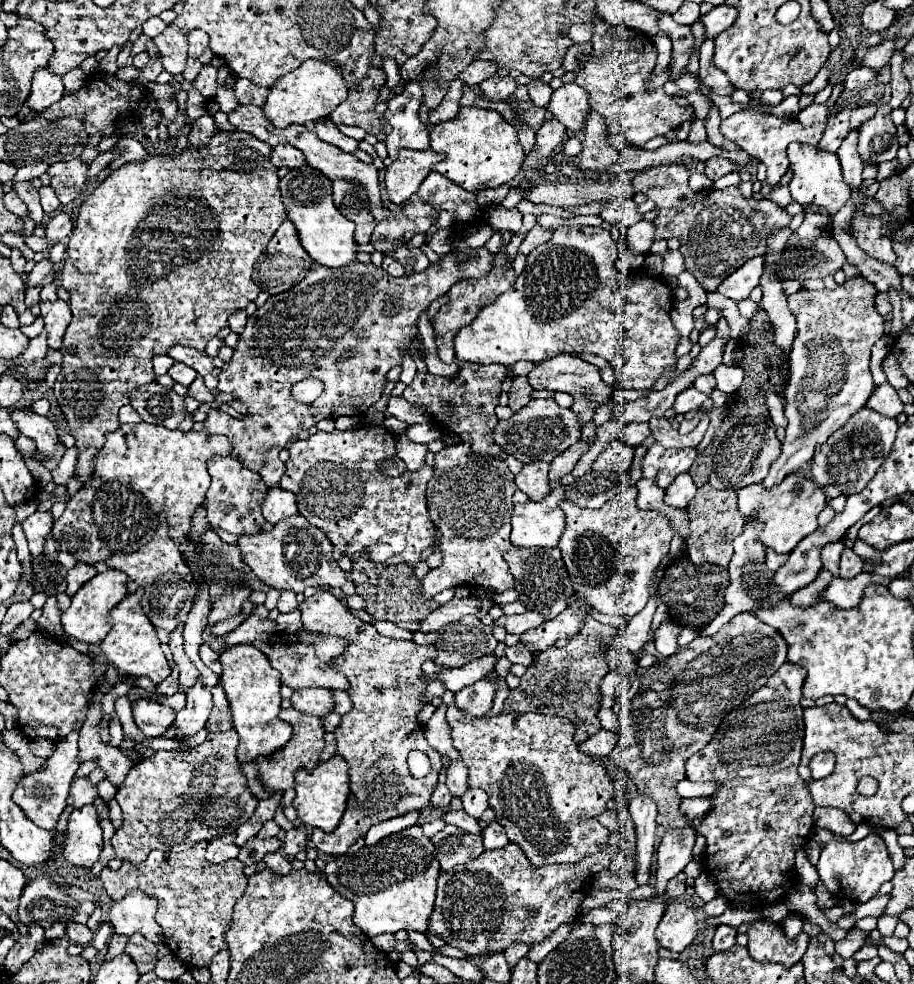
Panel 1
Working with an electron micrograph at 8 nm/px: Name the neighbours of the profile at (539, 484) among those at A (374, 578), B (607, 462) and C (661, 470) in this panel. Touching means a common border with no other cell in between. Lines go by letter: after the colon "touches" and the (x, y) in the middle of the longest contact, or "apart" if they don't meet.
A: apart
B: apart
C: apart

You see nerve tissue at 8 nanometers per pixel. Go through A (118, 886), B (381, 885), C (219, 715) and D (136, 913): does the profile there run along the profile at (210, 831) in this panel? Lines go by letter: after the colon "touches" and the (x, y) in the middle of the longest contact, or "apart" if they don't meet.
A: touches (165, 851)
B: apart
C: touches (221, 730)
D: apart

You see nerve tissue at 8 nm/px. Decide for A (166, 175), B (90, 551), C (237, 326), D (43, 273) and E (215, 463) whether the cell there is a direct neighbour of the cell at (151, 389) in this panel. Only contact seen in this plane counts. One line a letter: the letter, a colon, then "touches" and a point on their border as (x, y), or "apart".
A: touches (136, 386)
B: touches (166, 427)
C: apart
D: apart
E: apart

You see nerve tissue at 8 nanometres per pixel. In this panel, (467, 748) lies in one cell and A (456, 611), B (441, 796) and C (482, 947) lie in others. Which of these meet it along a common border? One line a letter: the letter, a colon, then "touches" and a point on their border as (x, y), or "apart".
A: apart
B: apart
C: touches (553, 863)

